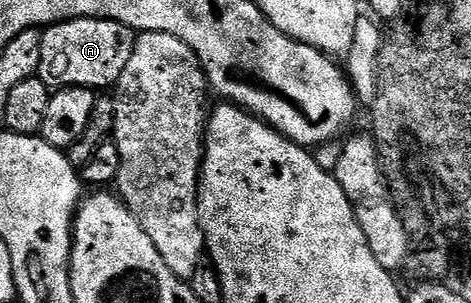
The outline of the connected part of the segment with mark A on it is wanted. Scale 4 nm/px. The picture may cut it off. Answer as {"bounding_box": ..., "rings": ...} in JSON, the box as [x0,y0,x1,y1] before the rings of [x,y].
{"bounding_box":[38,18,137,90],"rings":[[[78,18],[77,20],[63,20],[60,24],[49,24],[43,29],[43,33],[42,58],[38,75],[40,80],[46,82],[46,86],[53,90],[62,88],[111,89],[126,70],[126,62],[130,62],[130,54],[134,54],[137,37],[137,33],[131,28],[122,26],[118,22],[94,18]]]}

